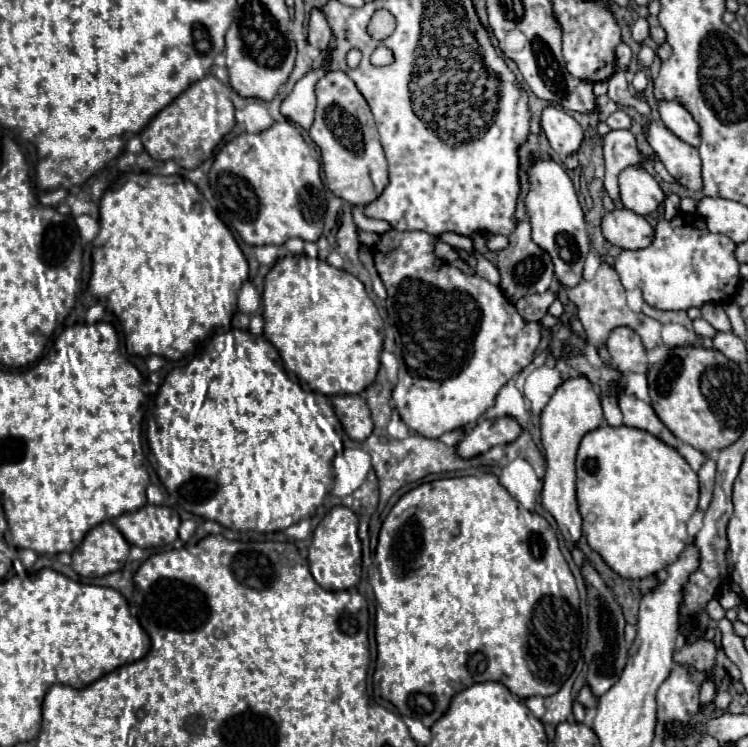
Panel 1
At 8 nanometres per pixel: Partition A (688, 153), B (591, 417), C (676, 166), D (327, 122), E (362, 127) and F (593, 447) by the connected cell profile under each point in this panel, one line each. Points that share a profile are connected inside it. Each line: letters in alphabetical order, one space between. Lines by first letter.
A C
B
D E
F

